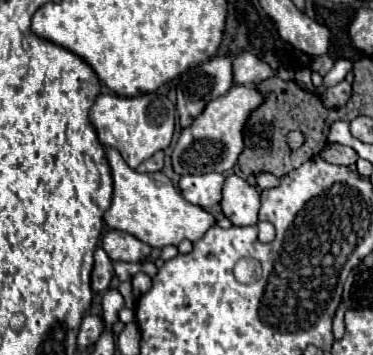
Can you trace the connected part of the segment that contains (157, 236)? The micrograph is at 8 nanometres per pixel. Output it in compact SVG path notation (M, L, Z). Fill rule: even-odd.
M106 147L106 159L110 163L114 179L112 205L104 213L108 227L130 233L150 247L162 249L166 245L178 245L182 239L194 243L204 237L210 227L216 225L216 219L206 209L188 203L164 173L136 173L112 147Z

